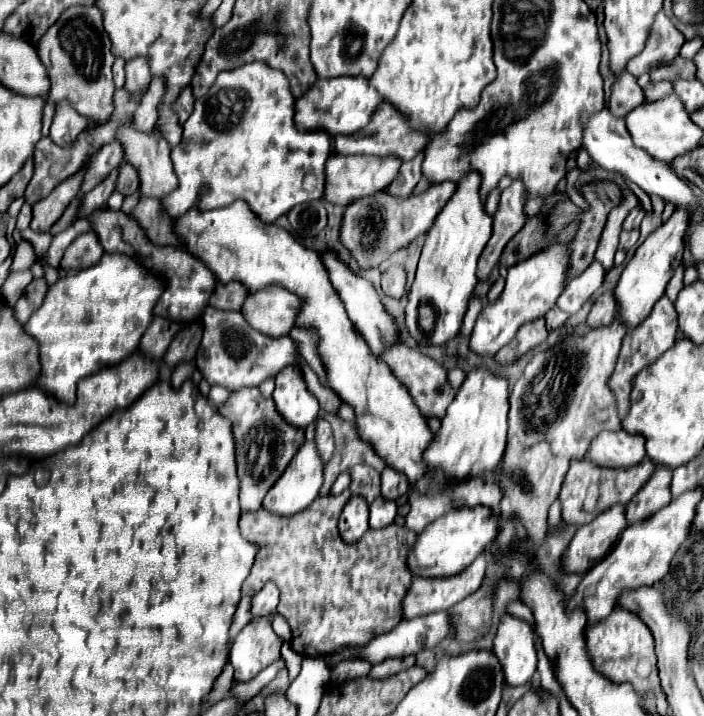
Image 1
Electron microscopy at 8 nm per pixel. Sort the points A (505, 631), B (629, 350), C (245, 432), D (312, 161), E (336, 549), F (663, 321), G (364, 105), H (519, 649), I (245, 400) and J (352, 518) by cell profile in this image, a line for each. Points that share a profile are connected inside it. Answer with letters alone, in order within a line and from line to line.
A H
B F
C I
D
E
G
J

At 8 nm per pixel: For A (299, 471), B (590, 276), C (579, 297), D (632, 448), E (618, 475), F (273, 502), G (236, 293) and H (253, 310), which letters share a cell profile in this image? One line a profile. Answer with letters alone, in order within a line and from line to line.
A F
B C
D
E
G
H

